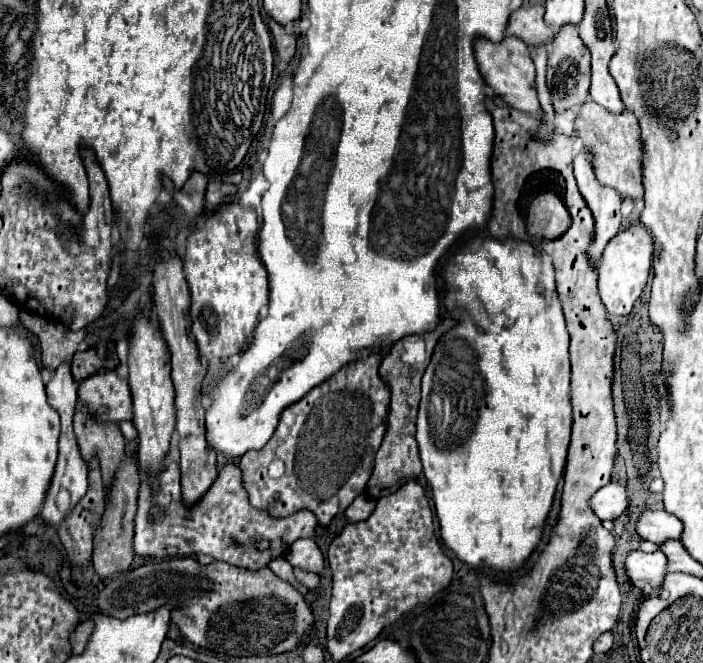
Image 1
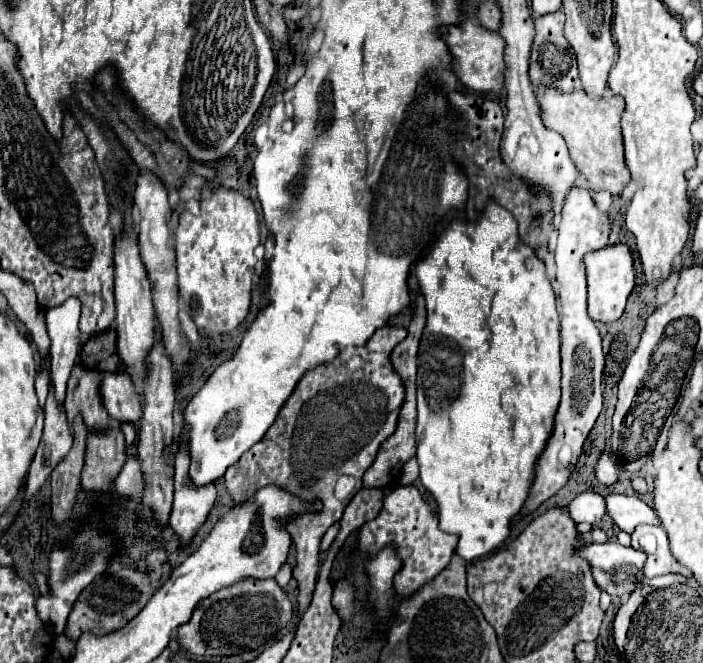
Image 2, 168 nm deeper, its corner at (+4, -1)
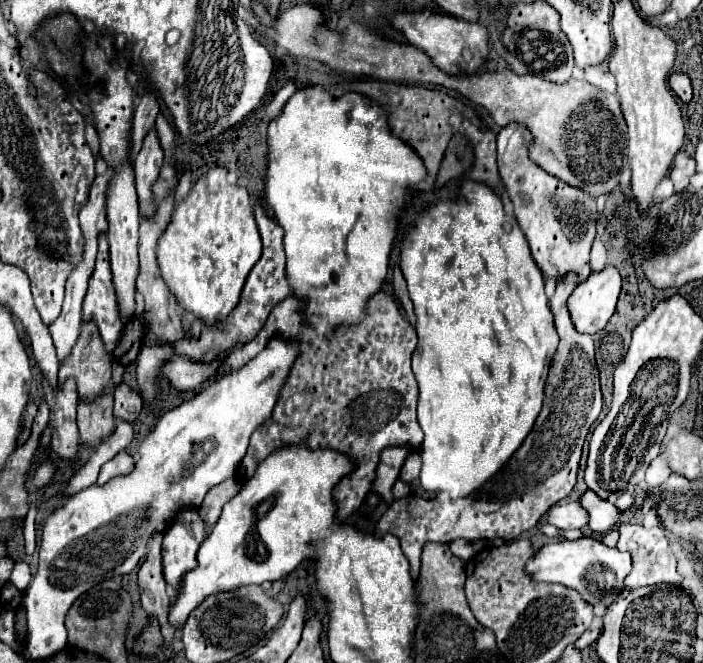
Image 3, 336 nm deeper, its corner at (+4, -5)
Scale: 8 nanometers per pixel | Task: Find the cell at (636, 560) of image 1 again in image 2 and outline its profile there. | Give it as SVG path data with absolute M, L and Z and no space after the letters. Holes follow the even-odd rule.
M617 541L579 545L575 555L589 561L595 585L611 597L627 597L633 591L637 585L637 575L647 559L643 551L623 547Z

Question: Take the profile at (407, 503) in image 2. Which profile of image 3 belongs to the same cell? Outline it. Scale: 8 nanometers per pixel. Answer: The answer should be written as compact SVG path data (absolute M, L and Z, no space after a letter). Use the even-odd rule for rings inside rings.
M571 271L563 277L557 279L555 291L551 295L551 309L555 315L555 325L557 325L557 333L559 333L559 349L553 357L551 363L551 371L547 377L547 385L545 385L545 399L543 399L543 409L535 421L533 431L527 435L525 443L521 445L521 449L511 457L511 461L503 467L501 473L497 473L495 479L491 479L487 485L483 485L481 493L475 499L463 499L463 501L451 501L447 497L447 493L439 493L435 499L423 499L419 495L407 495L403 499L395 499L389 509L385 511L385 515L379 519L379 523L375 525L375 537L383 537L385 533L393 533L399 537L401 547L405 557L411 563L411 579L419 579L421 573L421 551L425 547L427 541L437 541L437 543L451 543L453 539L487 539L493 541L497 537L505 539L505 541L513 541L517 539L523 531L531 529L537 525L539 517L553 507L555 503L559 503L561 499L565 499L573 485L575 485L575 477L577 477L577 469L579 469L579 459L581 459L581 447L585 443L585 437L589 433L589 427L595 423L595 419L601 413L601 389L599 389L599 369L595 363L595 339L593 335L587 333L579 333L571 321L569 309L567 309L567 299L573 293L573 289L577 287L579 277Z

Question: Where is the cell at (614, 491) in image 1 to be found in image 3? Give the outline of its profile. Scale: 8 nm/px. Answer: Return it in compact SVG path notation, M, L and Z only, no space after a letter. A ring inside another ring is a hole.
M579 501L555 505L549 513L549 523L559 529L581 529L587 525L587 509Z

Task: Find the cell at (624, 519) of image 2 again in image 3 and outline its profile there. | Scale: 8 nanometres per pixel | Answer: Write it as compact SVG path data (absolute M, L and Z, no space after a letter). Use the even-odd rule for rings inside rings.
M587 491L581 499L581 505L589 511L589 527L597 533L607 533L609 529L621 523L623 511L609 499L601 499L593 491Z

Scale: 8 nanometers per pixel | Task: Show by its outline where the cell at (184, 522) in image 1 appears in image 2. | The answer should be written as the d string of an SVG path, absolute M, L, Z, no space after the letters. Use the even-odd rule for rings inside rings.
M127 457L127 461L123 463L123 469L119 471L119 475L113 481L115 491L121 497L133 499L139 503L141 507L141 495L143 495L143 477L141 477L141 469L139 469L139 461L133 457Z

